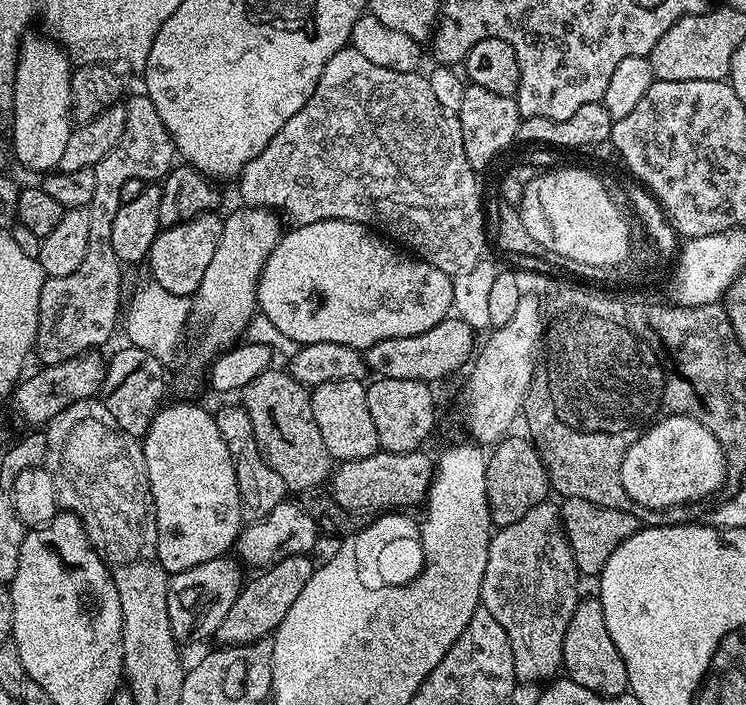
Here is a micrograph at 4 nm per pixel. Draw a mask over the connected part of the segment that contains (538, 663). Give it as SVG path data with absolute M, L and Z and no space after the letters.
M555 503L534 506L518 522L491 533L480 604L498 618L506 638L510 638L517 681L540 684L551 681L561 671L566 626L570 626L570 618L574 618L576 605L582 599L580 580L582 573L564 537Z

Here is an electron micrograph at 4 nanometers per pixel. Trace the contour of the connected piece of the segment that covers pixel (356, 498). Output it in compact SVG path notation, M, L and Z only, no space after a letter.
M427 451L386 452L370 454L370 458L343 461L330 477L330 495L336 499L338 506L355 512L363 510L369 514L381 510L408 510L411 504L425 499L431 486L434 473Z

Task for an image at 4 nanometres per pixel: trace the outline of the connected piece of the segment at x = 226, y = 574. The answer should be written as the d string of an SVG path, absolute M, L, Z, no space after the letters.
M221 558L202 562L202 566L194 566L190 570L175 573L168 581L168 609L170 610L170 626L174 638L178 642L184 640L204 640L215 637L222 622L230 614L230 606L234 606L237 594L242 587L241 569L235 559Z

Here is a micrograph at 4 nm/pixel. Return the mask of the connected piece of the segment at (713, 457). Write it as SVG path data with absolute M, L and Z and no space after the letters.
M665 416L657 419L653 428L645 427L641 431L638 439L631 441L628 447L622 452L622 483L624 492L628 495L633 505L642 508L674 508L677 506L688 506L693 502L692 500L704 500L707 496L712 496L717 491L718 493L723 489L724 477L728 474L728 467L724 461L724 451L718 442L718 438L714 438L714 434L710 430L706 430L706 426L701 420L695 420L692 416Z

